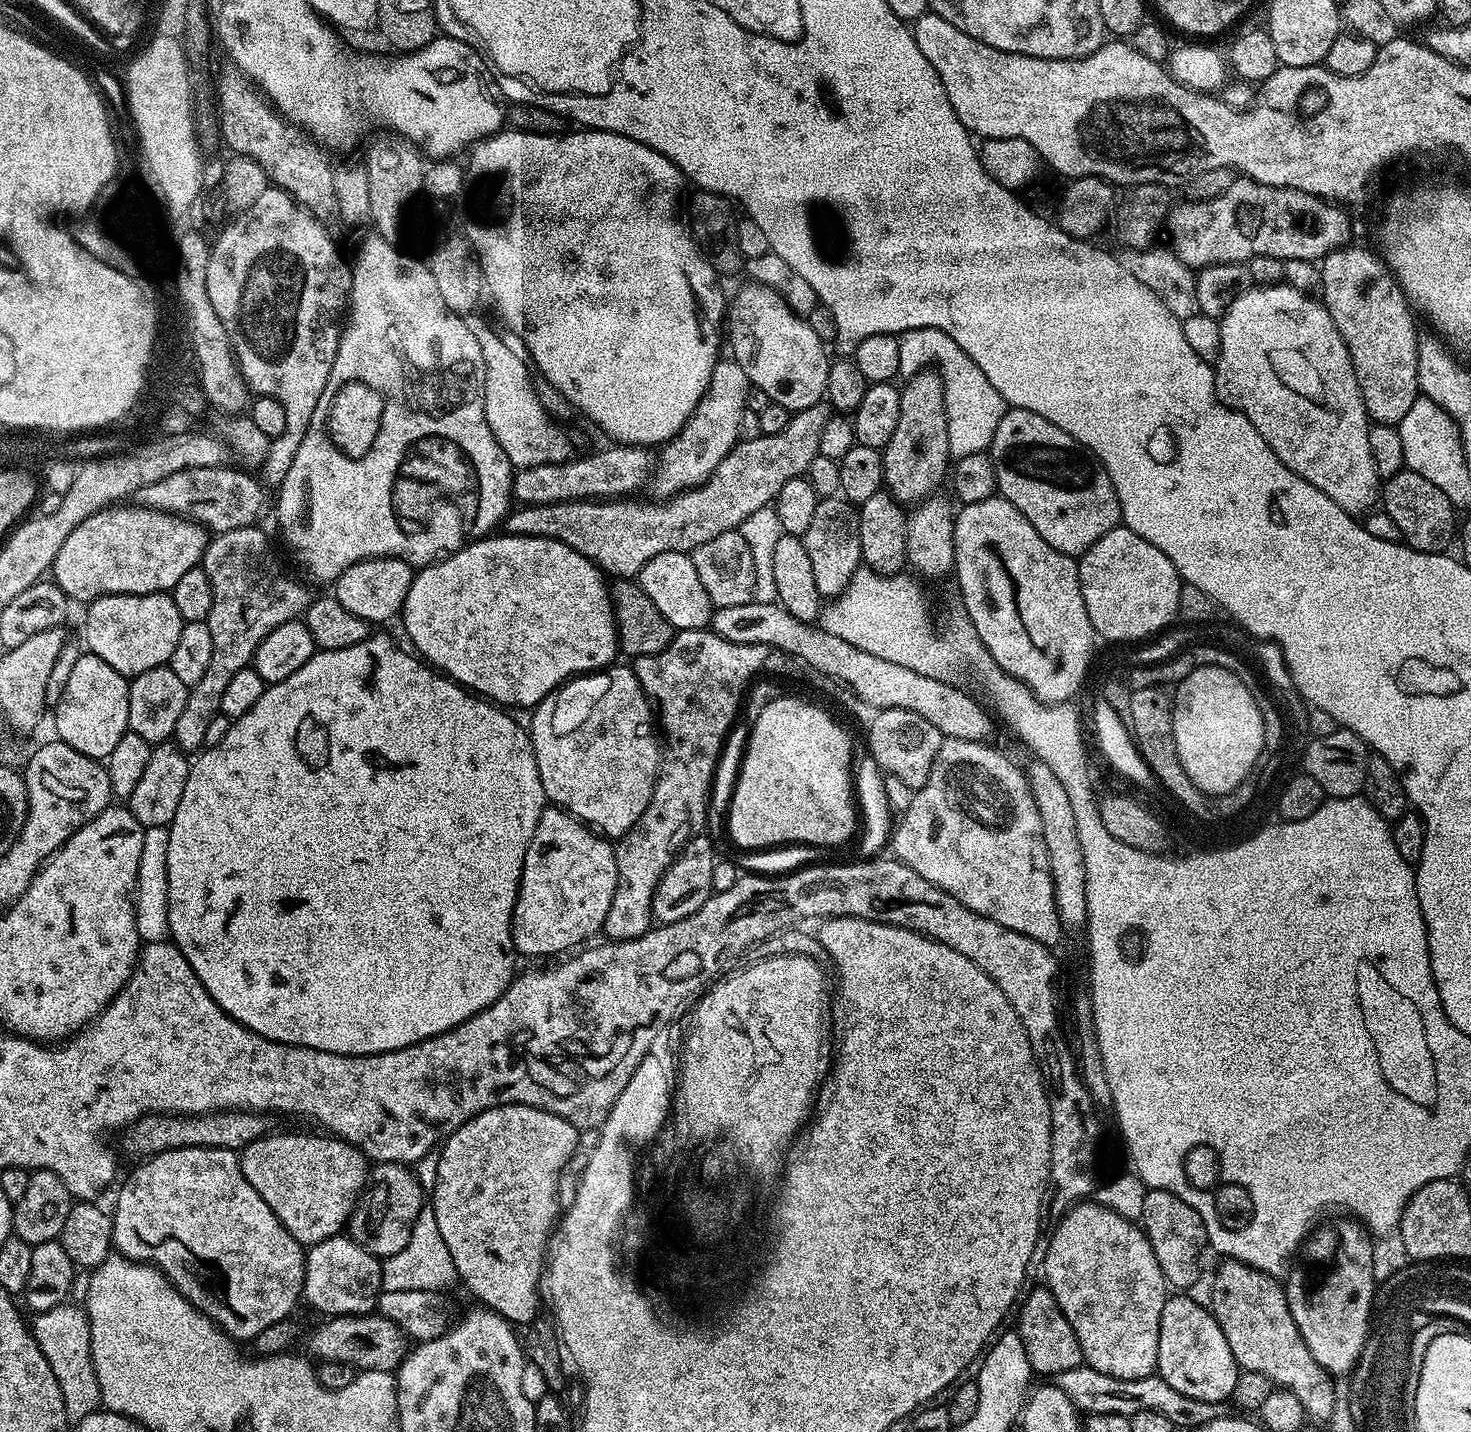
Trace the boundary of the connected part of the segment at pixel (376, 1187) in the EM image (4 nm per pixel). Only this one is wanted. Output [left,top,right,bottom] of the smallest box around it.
[350,1163,426,1258]

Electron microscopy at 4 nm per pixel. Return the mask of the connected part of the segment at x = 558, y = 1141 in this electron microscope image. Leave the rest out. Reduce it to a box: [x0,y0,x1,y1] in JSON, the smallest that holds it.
[430,1104,581,1326]

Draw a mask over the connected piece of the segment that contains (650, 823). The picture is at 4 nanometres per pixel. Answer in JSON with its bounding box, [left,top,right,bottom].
[602,628,769,941]

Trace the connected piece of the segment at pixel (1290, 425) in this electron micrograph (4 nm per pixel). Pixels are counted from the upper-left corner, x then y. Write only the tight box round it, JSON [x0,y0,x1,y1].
[1214,284,1380,516]

